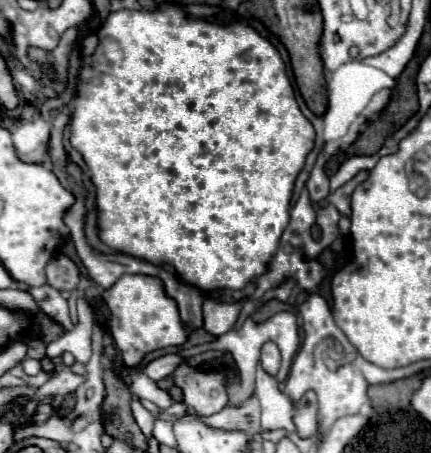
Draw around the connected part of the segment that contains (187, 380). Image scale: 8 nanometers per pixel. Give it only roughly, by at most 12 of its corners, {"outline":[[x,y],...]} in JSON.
{"outline":[[184,362],[172,378],[198,416],[228,404],[230,370],[202,372]]}

